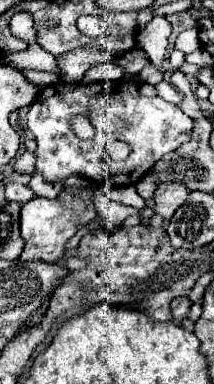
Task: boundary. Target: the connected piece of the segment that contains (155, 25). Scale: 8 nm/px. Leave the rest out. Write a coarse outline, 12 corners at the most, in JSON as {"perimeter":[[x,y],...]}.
{"perimeter":[[153,16],[139,32],[151,64],[159,70],[167,54],[171,24]]}

